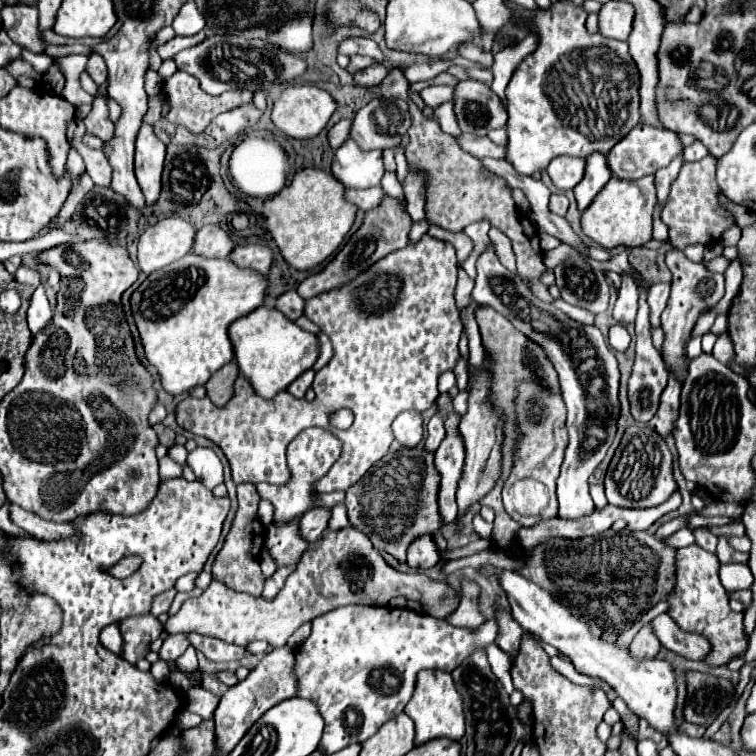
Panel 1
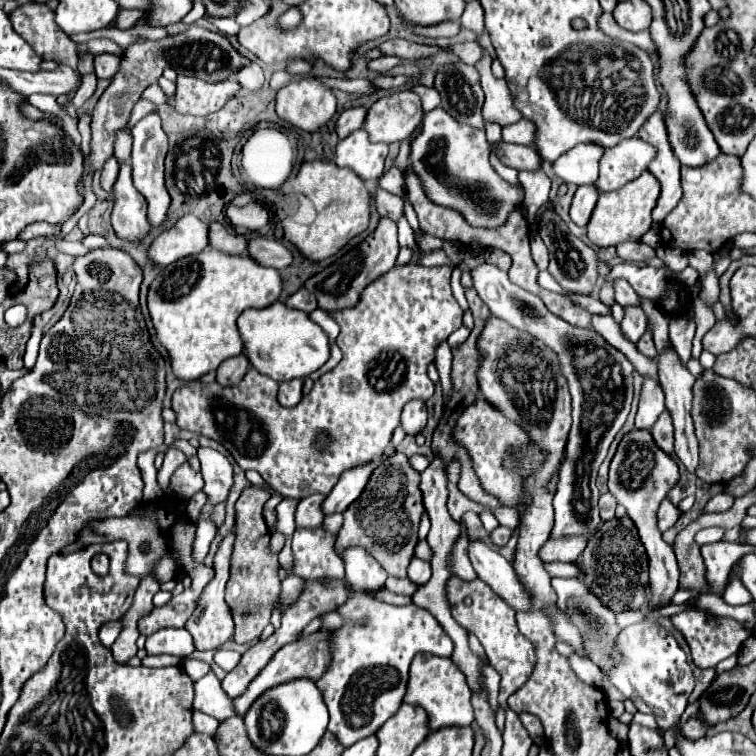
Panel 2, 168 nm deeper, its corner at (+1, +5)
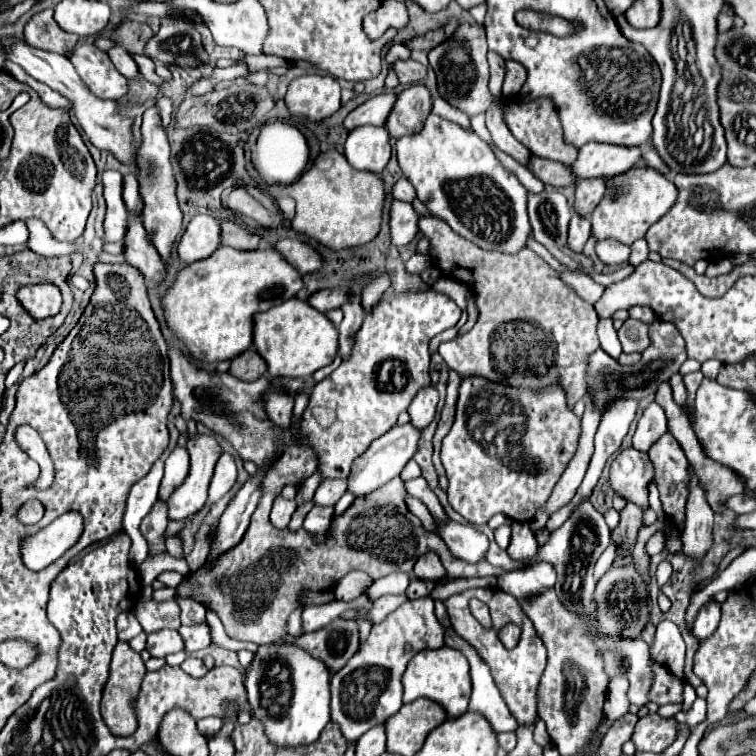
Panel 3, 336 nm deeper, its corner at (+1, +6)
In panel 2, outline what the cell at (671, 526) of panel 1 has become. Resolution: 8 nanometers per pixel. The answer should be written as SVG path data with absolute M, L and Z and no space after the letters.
M723 492L717 494L706 504L705 513L722 513L727 511L733 505L735 498Z

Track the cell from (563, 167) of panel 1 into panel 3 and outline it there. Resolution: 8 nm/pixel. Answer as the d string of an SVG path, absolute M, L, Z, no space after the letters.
M587 143L579 149L577 159L571 169L577 179L601 177L601 175L619 175L631 169L641 159L641 149L625 149L621 145L605 143Z

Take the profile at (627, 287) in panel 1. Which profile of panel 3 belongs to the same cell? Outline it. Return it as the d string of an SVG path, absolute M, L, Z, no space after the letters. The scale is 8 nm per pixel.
M627 319L623 323L623 327L619 329L619 341L623 345L625 353L643 353L649 345L649 337L647 337L647 323L639 321L639 319Z

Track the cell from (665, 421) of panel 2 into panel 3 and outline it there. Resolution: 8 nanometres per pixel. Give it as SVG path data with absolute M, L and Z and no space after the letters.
M667 431L665 435L659 437L659 441L649 449L649 459L653 461L655 465L655 479L657 479L657 487L659 487L659 493L661 493L661 503L663 503L663 509L667 513L667 517L675 519L681 527L683 527L683 521L685 521L685 489L687 489L687 457L681 449L681 445L677 443L677 439Z

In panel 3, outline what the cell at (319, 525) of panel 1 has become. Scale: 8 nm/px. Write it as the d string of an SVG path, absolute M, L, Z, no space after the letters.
M407 423L407 425L395 425L383 437L373 441L369 445L369 449L353 461L351 473L347 477L347 491L353 493L355 497L365 497L365 495L373 493L375 489L379 489L381 485L385 485L387 481L391 481L393 477L397 477L403 471L405 463L415 455L419 435L421 435L421 431L413 429L413 425Z

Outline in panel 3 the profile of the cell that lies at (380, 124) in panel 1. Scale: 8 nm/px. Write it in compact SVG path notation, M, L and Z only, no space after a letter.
M411 85L397 95L395 105L389 111L385 129L389 137L413 135L423 129L425 117L431 113L431 95L423 85Z

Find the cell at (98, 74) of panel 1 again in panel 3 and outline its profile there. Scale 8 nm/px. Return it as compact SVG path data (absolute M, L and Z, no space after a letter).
M121 45L111 47L107 53L109 53L111 63L115 65L115 69L117 69L117 71L119 71L123 77L133 79L133 77L137 77L137 75L139 75L135 61L131 59L131 55L129 55L129 53L127 53L127 51L125 51Z

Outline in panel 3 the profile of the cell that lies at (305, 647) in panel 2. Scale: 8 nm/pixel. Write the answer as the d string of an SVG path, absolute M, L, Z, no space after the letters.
M335 619L327 627L297 637L297 647L319 659L331 673L339 671L357 651L359 631L355 621Z

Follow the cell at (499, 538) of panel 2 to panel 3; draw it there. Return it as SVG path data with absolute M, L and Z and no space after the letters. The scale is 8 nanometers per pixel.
M513 521L511 523L511 541L509 541L509 547L507 547L509 557L513 557L513 559L523 557L525 561L533 563L535 551L537 551L537 539L535 539L533 531L529 529L529 523Z

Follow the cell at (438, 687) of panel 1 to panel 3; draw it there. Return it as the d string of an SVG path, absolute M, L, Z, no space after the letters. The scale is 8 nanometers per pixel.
M451 647L423 649L409 661L403 673L403 703L411 703L419 697L427 697L443 705L447 717L461 717L467 711L469 695L471 695L469 663L465 661L465 657L459 651Z

